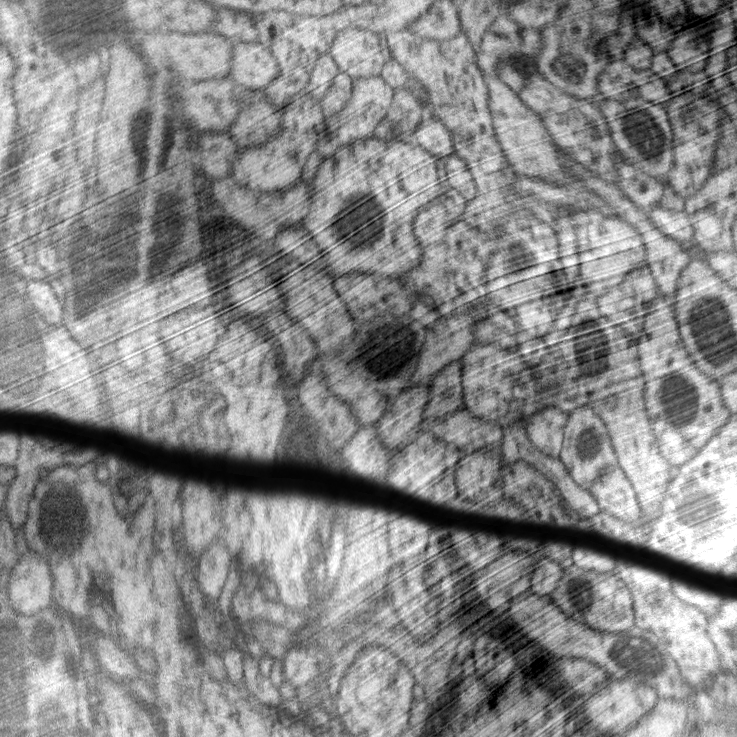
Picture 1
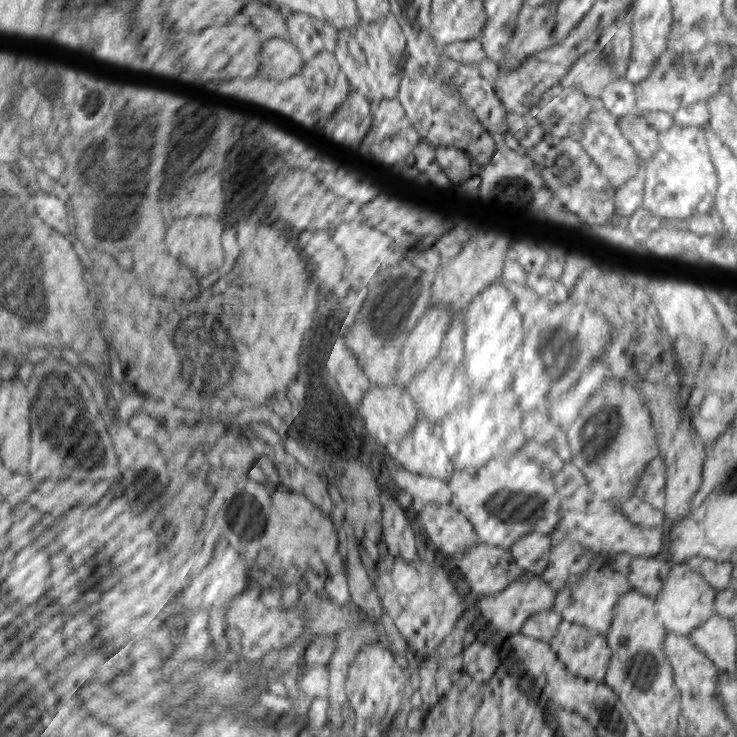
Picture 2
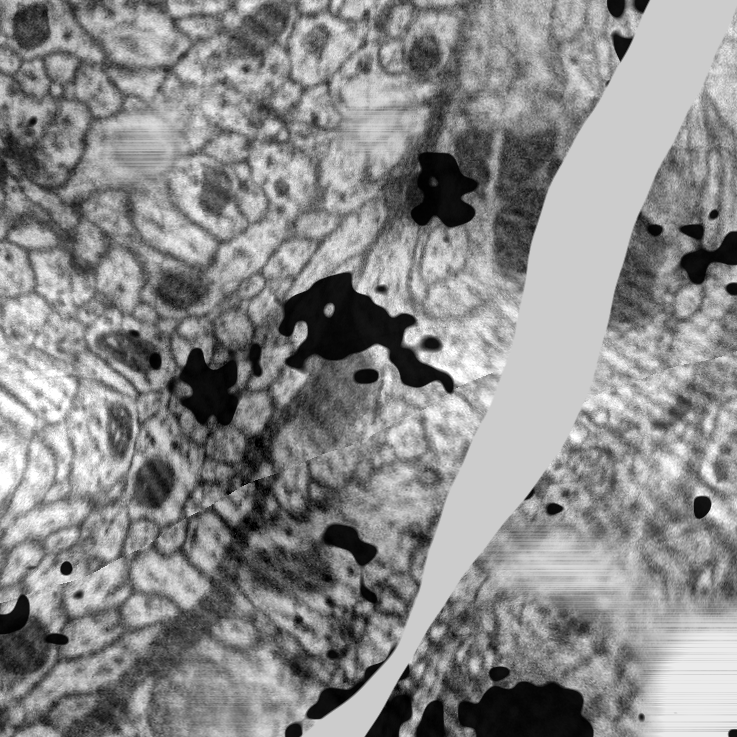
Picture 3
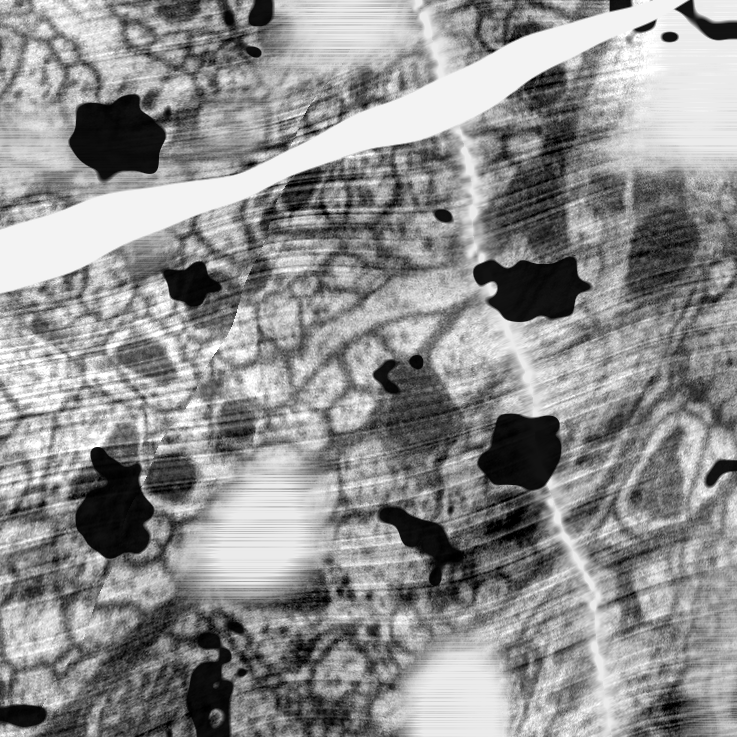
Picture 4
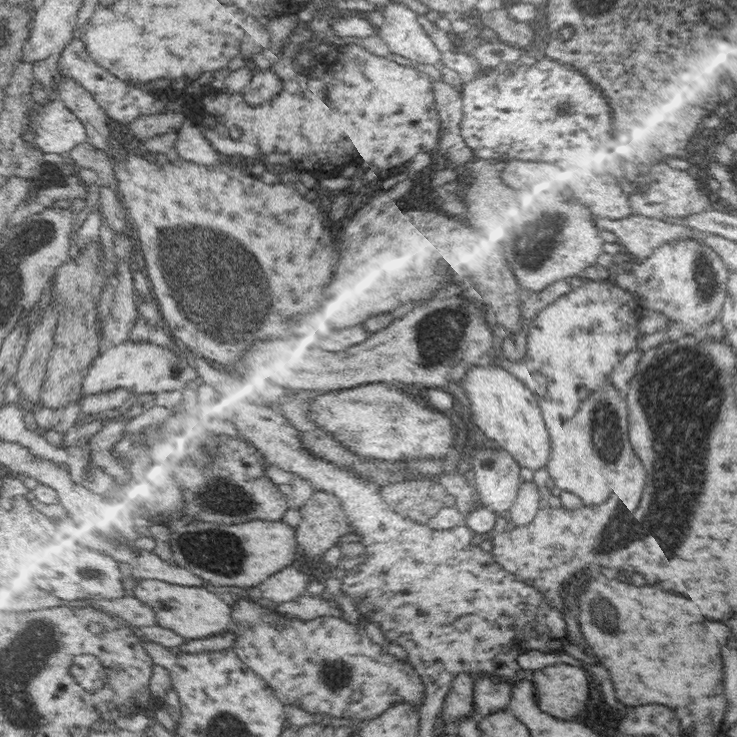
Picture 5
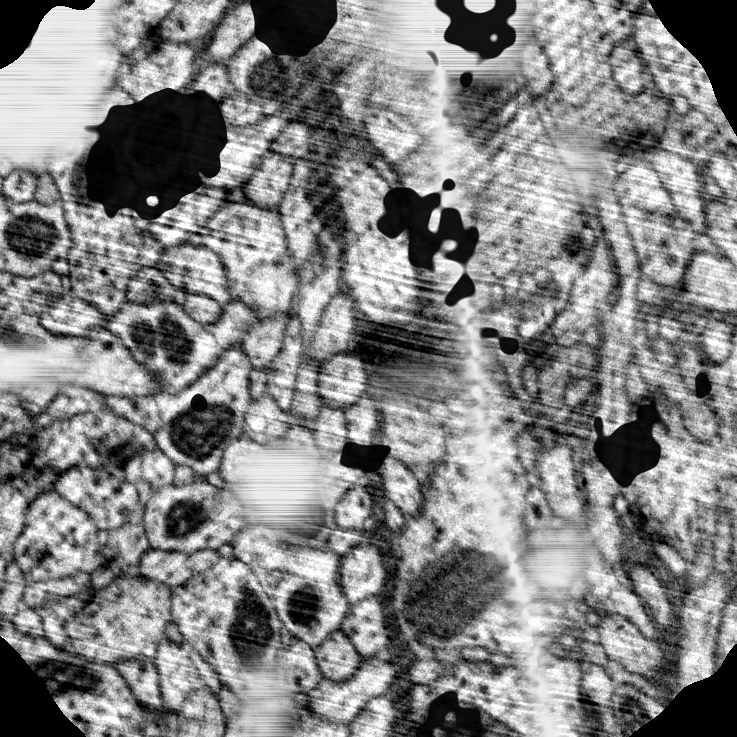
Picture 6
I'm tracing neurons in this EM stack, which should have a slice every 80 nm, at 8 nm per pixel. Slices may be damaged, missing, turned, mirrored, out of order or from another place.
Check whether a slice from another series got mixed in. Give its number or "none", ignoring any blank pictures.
5

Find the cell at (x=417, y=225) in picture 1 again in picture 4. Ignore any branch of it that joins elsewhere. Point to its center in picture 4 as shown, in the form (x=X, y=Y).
(x=335, y=198)

